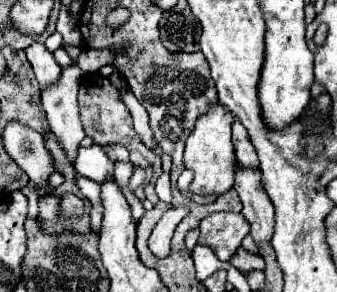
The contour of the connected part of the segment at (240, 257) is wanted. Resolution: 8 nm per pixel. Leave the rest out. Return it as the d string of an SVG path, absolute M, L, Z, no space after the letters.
M242 247L232 255L230 263L232 263L236 269L240 269L242 273L252 271L252 269L260 269L260 271L264 269L264 259L262 259L260 255L256 255L256 253L248 253L248 251L242 249Z

